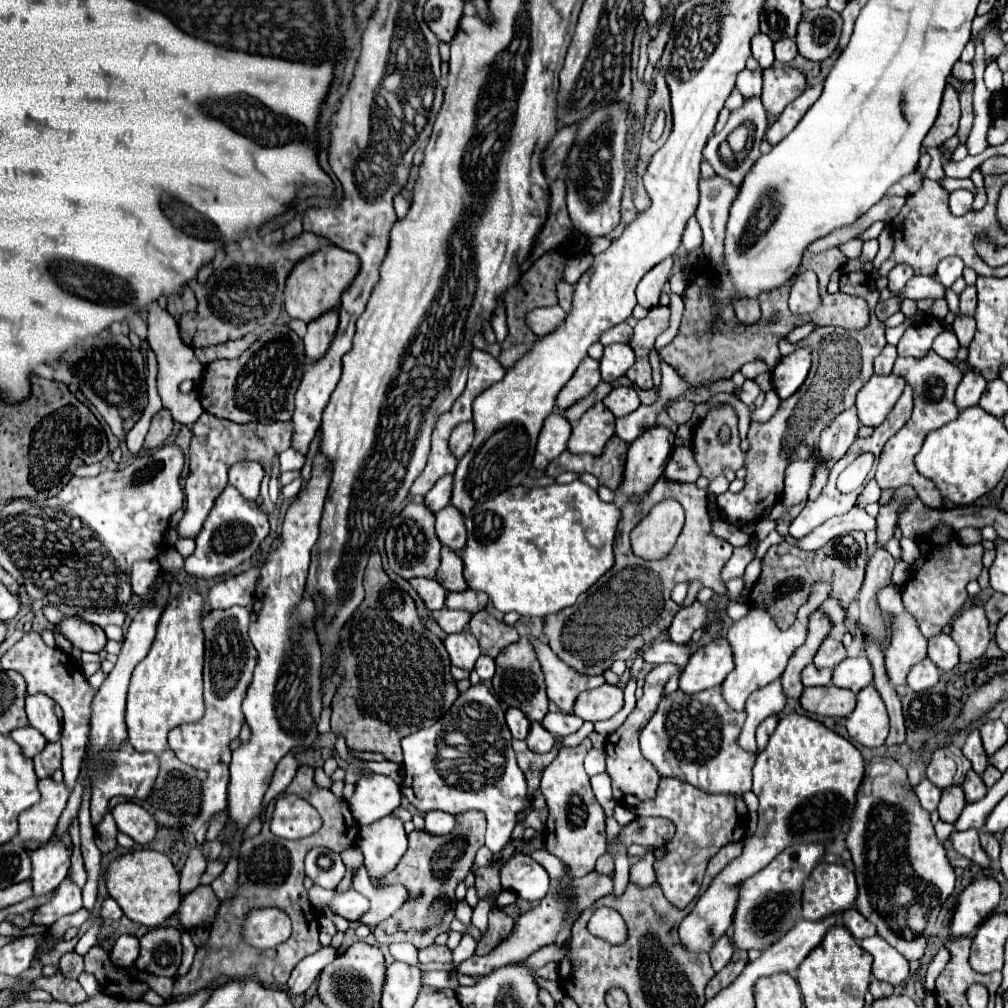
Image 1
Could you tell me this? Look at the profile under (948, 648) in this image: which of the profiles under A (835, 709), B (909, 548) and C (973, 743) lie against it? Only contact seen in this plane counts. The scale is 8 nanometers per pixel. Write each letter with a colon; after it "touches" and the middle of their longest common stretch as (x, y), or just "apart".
A: apart
B: apart
C: apart

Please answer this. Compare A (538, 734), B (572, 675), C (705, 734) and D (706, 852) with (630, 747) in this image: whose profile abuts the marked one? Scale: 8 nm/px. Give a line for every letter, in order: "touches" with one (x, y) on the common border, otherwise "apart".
A: apart
B: apart
C: touches (639, 739)
D: touches (654, 796)

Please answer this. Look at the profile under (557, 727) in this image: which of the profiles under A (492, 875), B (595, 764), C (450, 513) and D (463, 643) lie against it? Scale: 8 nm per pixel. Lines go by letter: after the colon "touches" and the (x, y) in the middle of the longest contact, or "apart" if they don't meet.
A: apart
B: apart
C: apart
D: apart

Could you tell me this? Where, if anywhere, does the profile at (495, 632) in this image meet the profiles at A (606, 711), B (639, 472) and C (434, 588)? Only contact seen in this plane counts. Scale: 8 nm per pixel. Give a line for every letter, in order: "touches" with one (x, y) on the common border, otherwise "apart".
A: apart
B: apart
C: apart

